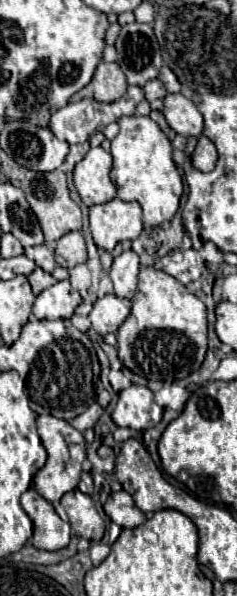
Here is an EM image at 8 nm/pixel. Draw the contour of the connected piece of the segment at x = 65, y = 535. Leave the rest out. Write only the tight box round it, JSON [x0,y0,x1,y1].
[21,487,71,551]

